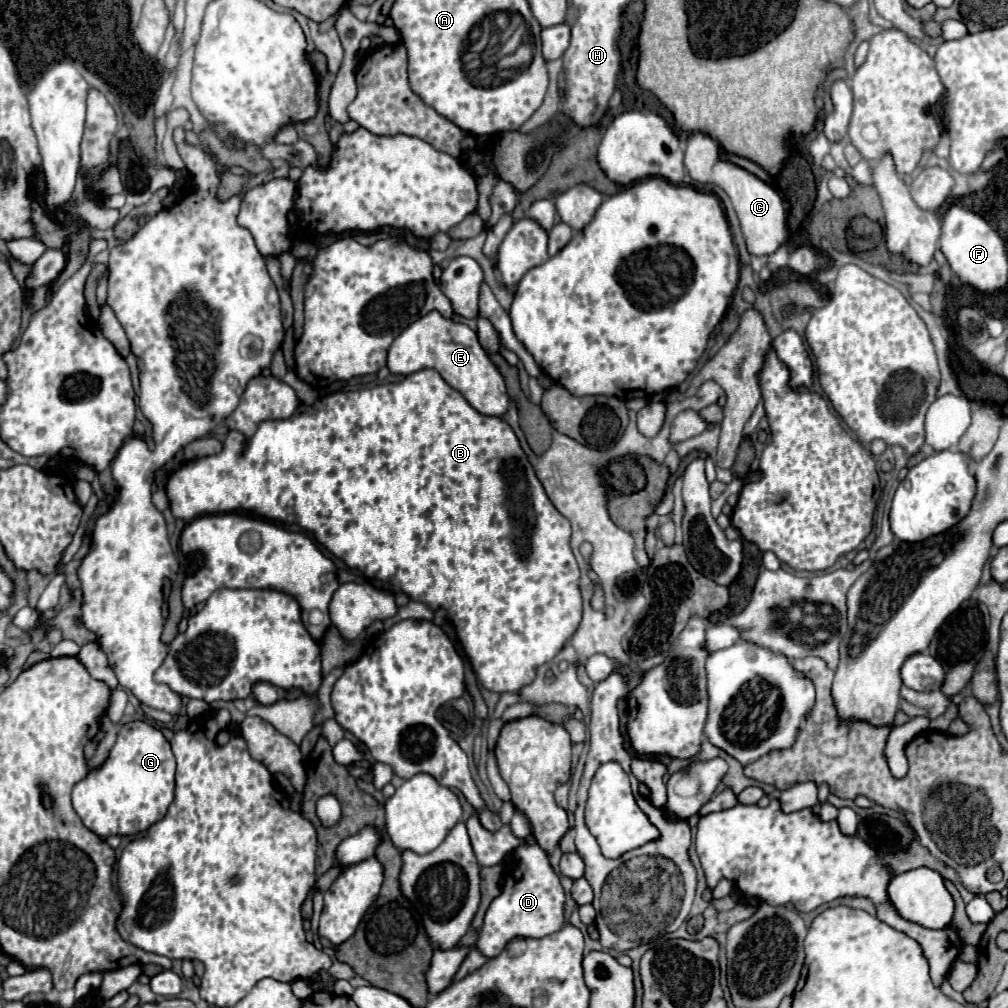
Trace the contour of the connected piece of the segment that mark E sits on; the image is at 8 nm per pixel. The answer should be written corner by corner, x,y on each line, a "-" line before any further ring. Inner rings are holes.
432,310
426,316
412,322
390,346
388,368
392,374
412,374
424,368
440,372
440,376
458,390
480,414
502,416
508,410
508,394
498,368
488,358
486,350
478,342
478,334
462,322
444,318

